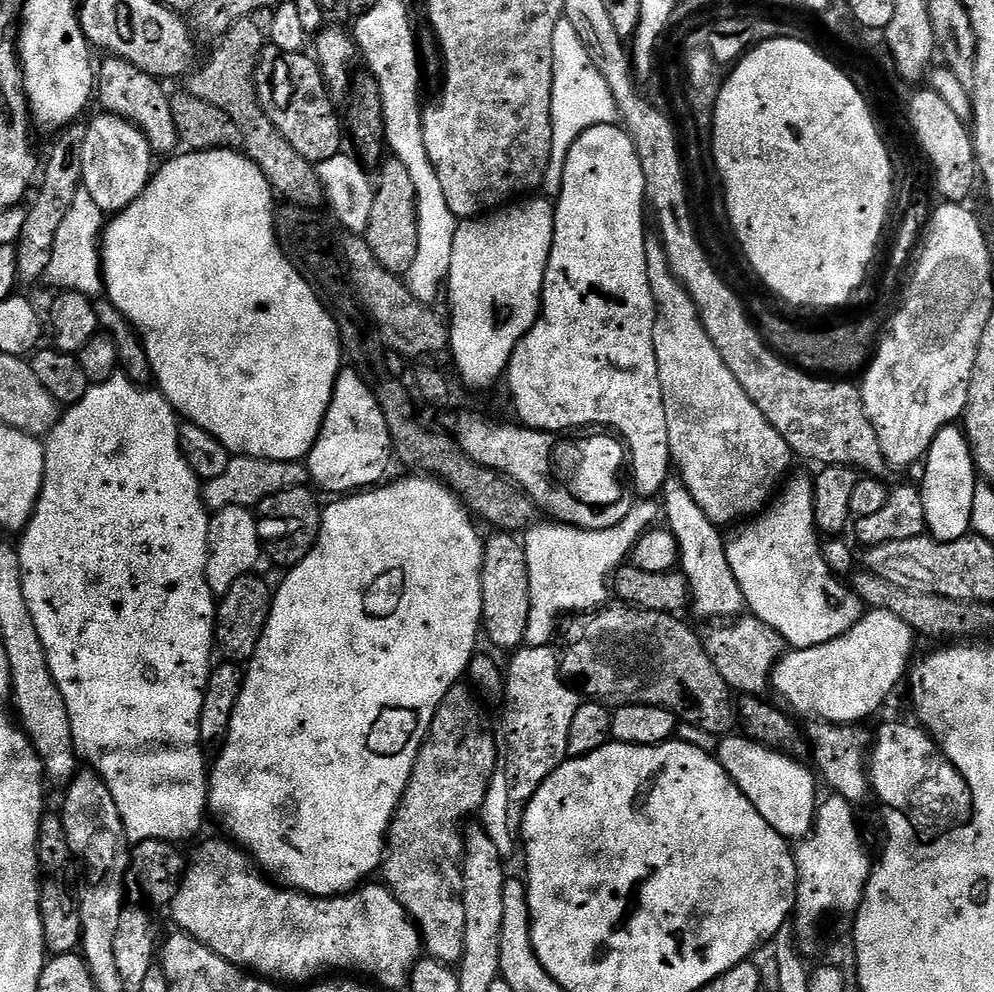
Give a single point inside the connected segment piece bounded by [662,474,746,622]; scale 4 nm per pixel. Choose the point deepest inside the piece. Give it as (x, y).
(715, 595)

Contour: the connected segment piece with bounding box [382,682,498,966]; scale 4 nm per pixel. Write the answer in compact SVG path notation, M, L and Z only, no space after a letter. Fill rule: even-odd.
M461 682L436 707L410 782L392 815L382 861L383 883L420 929L423 951L449 966L459 965L464 953L462 825L479 813L492 777L498 772L498 732L479 699L467 683Z

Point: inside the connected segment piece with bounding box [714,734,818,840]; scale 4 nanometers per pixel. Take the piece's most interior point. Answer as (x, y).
(783, 790)

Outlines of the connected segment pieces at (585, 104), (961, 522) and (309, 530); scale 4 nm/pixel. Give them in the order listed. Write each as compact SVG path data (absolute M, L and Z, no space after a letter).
M562 18L558 26L554 26L552 43L552 157L544 175L543 191L552 192L548 194L559 193L570 146L574 146L574 142L581 134L599 124L616 124L617 120L614 94L610 94L610 86L606 86L606 78L598 74L598 66L594 66L586 46L582 46L582 38L578 38L578 30L570 26L568 20Z
M949 426L938 430L934 442L930 442L922 467L924 481L919 481L918 487L922 506L926 509L927 535L938 542L954 542L969 535L972 532L978 473L963 427Z
M308 486L282 490L282 494L266 498L256 505L254 515L263 555L270 557L277 569L291 570L301 564L320 537L322 504L316 501L315 494Z

